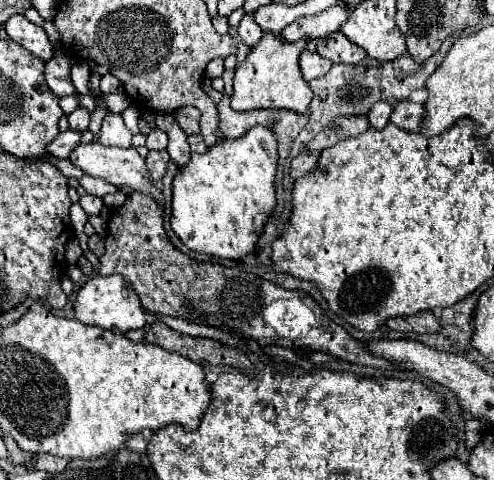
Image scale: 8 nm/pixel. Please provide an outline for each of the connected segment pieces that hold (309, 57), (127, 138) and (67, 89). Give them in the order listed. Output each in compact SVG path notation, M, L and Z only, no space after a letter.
M304 51L304 53L300 55L300 71L302 71L302 77L304 77L306 81L316 79L316 77L322 77L330 67L332 67L332 61L320 57L318 53Z
M108 113L102 121L102 133L100 133L98 141L102 145L114 145L114 147L128 149L128 147L132 147L132 133L120 115Z
M58 51L50 61L46 61L46 83L60 97L76 93L76 87L70 79L70 59L64 51Z

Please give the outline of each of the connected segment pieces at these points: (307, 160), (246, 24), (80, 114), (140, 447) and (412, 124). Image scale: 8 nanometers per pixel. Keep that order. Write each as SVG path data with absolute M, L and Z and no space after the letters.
M302 151L298 157L292 159L292 165L290 165L290 177L292 179L298 179L302 175L306 175L308 171L314 169L316 161L318 161L318 155L320 153L310 153L310 151Z
M244 15L244 17L242 17L238 31L240 31L242 41L244 41L246 45L250 45L250 47L254 47L254 45L260 41L260 37L262 37L260 25L258 25L250 15Z
M78 107L74 113L68 115L68 123L70 123L72 131L84 133L88 129L88 123L90 123L90 111L84 107Z
M142 431L142 433L134 435L130 439L130 443L126 443L126 447L132 449L132 451L136 451L136 453L146 453L148 443L150 443L150 431Z
M404 99L404 101L396 103L390 123L398 125L402 129L408 129L408 131L420 131L424 115L426 115L424 103L412 103L412 101Z

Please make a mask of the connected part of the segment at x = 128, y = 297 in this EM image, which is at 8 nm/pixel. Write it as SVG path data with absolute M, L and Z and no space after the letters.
M98 275L98 277L88 279L78 289L74 313L76 313L76 319L80 323L98 325L98 327L114 331L114 333L124 333L124 331L130 331L130 329L142 329L146 325L146 313L140 305L140 299L122 275L110 275L110 277Z

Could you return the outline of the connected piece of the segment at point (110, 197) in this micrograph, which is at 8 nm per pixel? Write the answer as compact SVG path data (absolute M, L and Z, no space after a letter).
M120 190L102 197L104 205L108 208L121 207L125 203L126 198L127 196Z

